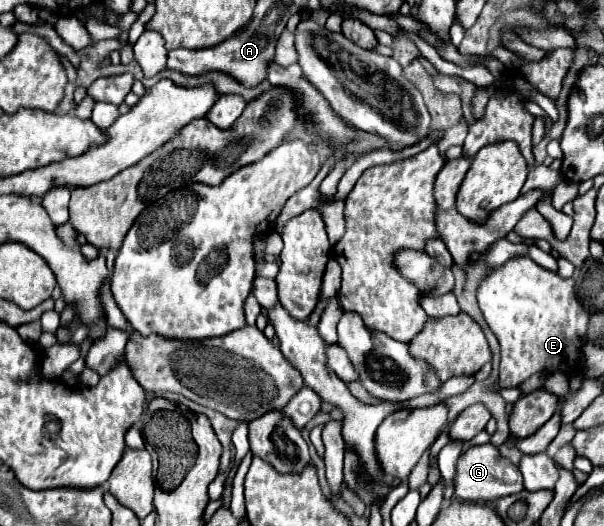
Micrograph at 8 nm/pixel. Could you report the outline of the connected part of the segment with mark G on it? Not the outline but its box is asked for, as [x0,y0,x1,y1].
[454,443,524,501]

